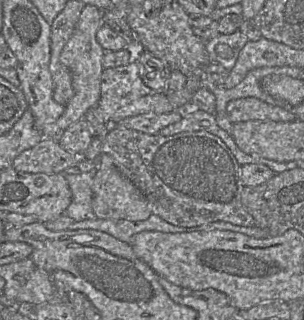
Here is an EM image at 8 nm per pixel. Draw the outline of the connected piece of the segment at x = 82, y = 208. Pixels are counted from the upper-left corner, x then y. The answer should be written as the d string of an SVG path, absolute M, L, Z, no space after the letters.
M95 167L86 173L65 175L72 192L72 202L64 214L75 222L98 219L92 208L92 185L97 171Z

